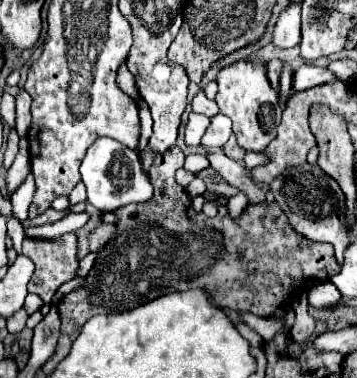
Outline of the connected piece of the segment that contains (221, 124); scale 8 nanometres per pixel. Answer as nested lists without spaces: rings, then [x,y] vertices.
[[[217,114],[217,116],[211,118],[211,124],[209,124],[207,132],[203,134],[201,146],[205,146],[205,148],[225,146],[229,136],[231,136],[231,122],[229,122],[229,118],[223,116],[223,114]]]

